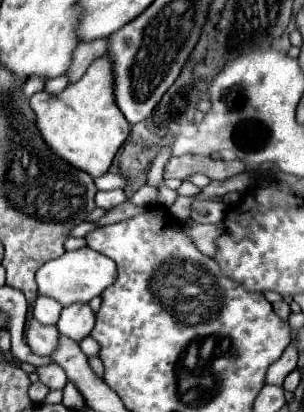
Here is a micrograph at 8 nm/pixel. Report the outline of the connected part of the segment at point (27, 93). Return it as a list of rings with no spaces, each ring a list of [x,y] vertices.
[[[36,77],[28,79],[28,81],[24,83],[24,87],[22,87],[22,93],[24,93],[24,97],[32,97],[34,93],[42,91],[42,87],[44,87],[44,81],[46,81],[46,79],[36,79]]]

